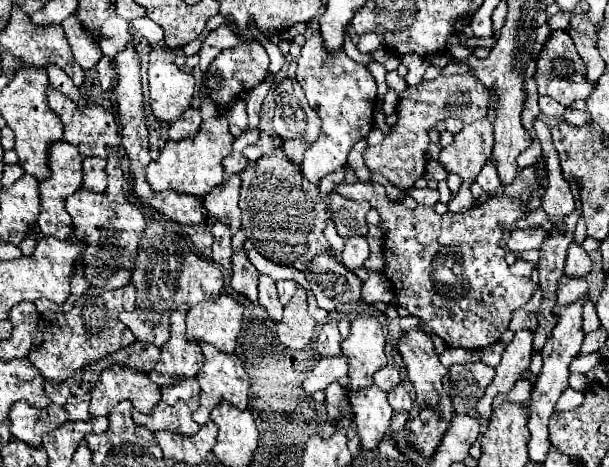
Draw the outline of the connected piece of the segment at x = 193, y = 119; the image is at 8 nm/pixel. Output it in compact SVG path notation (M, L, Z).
M188 108L180 120L170 124L168 128L168 138L170 140L182 140L182 138L194 138L200 130L200 110Z

